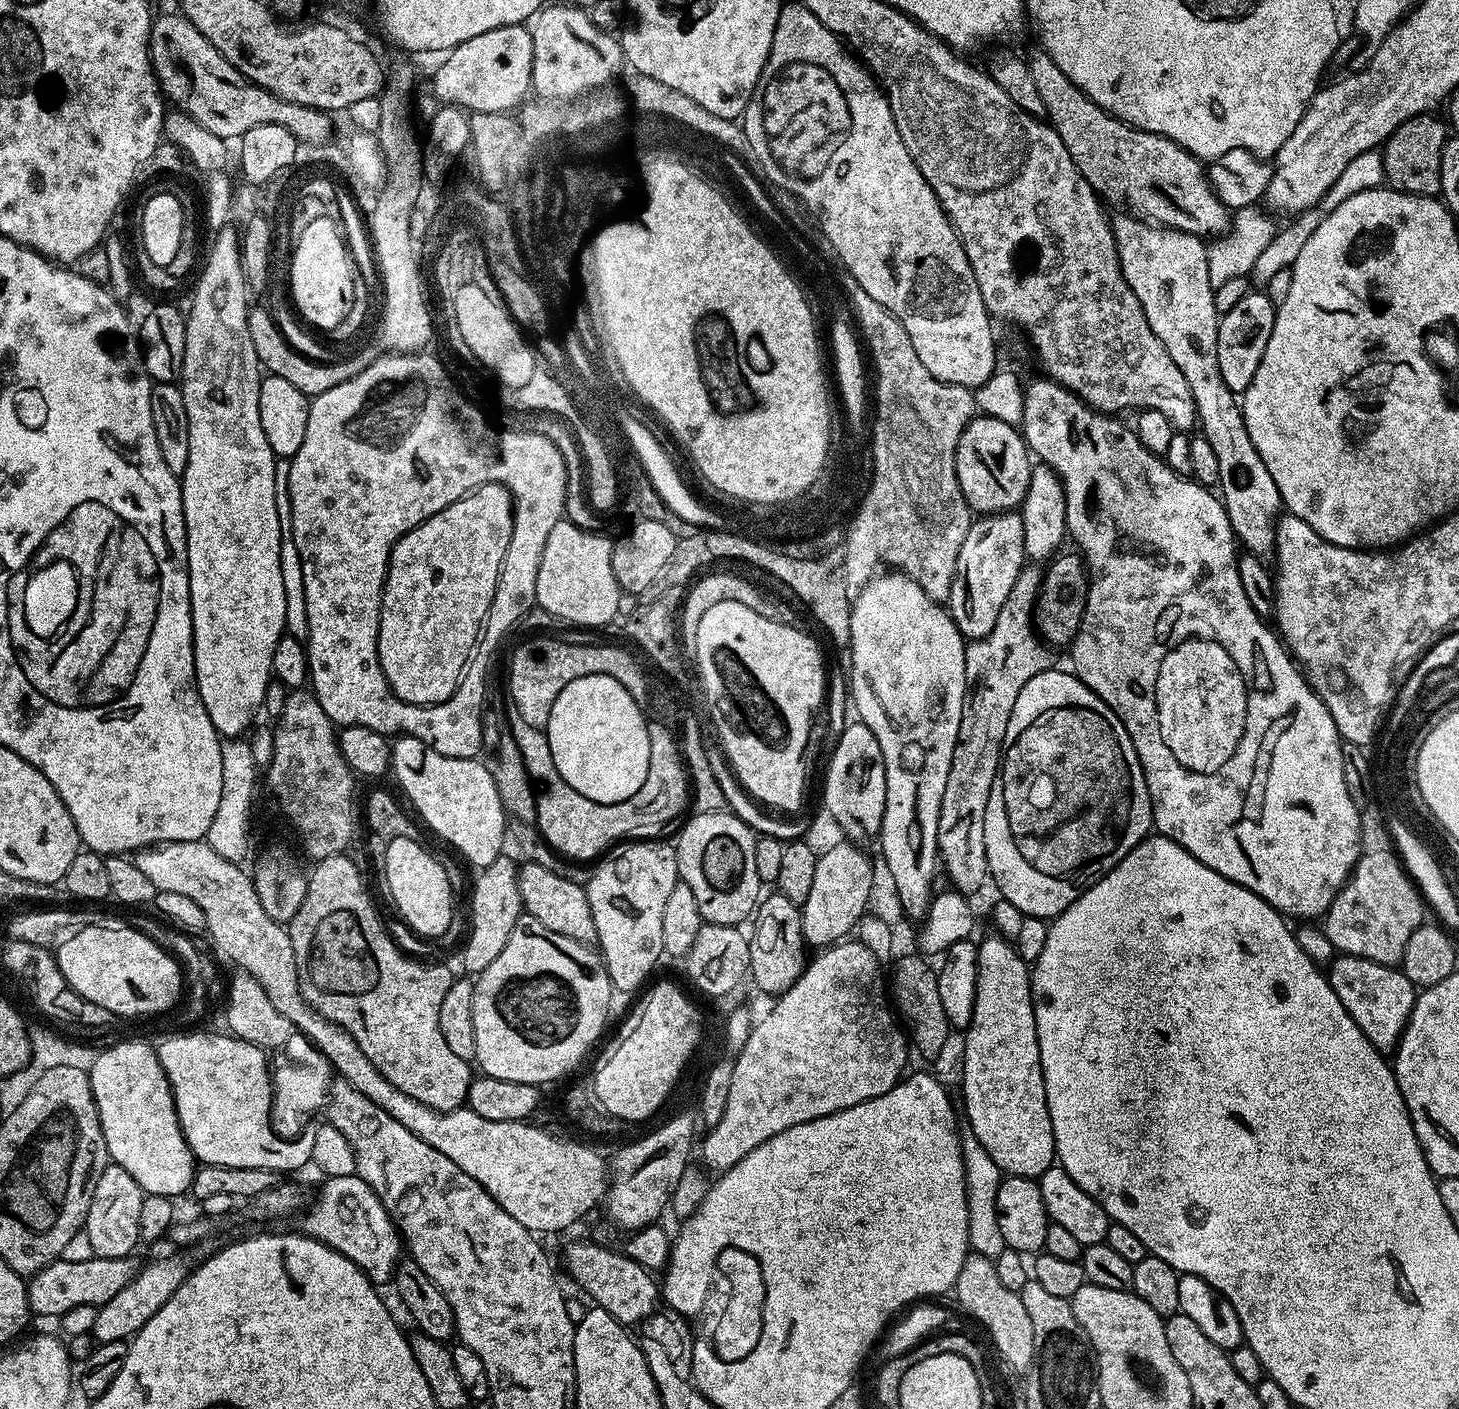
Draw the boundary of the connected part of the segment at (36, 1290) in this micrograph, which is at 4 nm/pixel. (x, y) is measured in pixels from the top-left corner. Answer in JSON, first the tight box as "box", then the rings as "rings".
{"box":[27,1255,142,1318],"rings":[[[135,1255],[122,1258],[98,1258],[93,1256],[86,1262],[66,1262],[58,1259],[53,1264],[47,1264],[42,1270],[38,1270],[27,1281],[28,1306],[33,1313],[40,1316],[53,1316],[59,1318],[66,1314],[66,1310],[74,1310],[74,1306],[94,1306],[99,1308],[101,1304],[110,1302],[122,1286],[130,1286],[142,1264],[136,1261]]]}

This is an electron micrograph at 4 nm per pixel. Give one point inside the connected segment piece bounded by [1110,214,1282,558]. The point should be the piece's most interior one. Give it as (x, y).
(1166, 268)

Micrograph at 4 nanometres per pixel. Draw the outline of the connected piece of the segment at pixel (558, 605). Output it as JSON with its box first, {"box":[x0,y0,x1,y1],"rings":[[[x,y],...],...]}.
{"box":[536,518,620,628],"rings":[[[565,518],[550,530],[546,550],[542,550],[542,566],[538,566],[536,604],[545,608],[557,621],[585,624],[600,628],[617,619],[620,584],[614,578],[613,541],[584,529]]]}

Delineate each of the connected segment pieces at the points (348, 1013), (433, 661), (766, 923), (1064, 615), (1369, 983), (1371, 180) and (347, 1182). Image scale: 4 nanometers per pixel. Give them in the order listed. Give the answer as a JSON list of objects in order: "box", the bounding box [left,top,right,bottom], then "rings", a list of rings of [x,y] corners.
[{"box":[286,855,474,1112],"rings":[[[346,855],[315,861],[313,868],[316,869],[307,877],[305,900],[286,928],[294,946],[298,982],[306,1002],[317,1016],[351,1034],[362,1054],[366,1054],[366,1058],[370,1058],[376,1069],[402,1094],[408,1094],[435,1112],[452,1112],[455,1108],[465,1107],[474,1068],[446,1046],[442,1028],[438,1026],[442,998],[446,998],[446,990],[450,990],[454,973],[444,964],[419,964],[400,953],[399,946],[388,937],[372,905],[372,896],[364,885],[366,877],[358,872]]]},{"box":[378,484,513,704],"rings":[[[482,484],[479,488],[469,492],[467,496],[462,497],[458,502],[446,506],[441,512],[434,513],[430,519],[423,520],[416,528],[411,528],[392,547],[392,553],[388,559],[388,572],[384,575],[384,593],[380,599],[378,662],[382,666],[382,674],[386,674],[386,682],[394,690],[394,694],[398,698],[402,698],[402,702],[407,704],[441,704],[452,697],[454,690],[460,684],[464,669],[469,667],[470,657],[481,639],[479,636],[484,628],[484,620],[488,617],[490,602],[494,602],[494,594],[500,577],[500,567],[506,558],[506,546],[510,546],[513,507],[512,495],[509,494],[508,489],[503,484]]]},{"box":[748,890,806,994],"rings":[[[778,890],[773,891],[773,896],[767,896],[759,901],[754,913],[756,925],[750,931],[748,942],[748,971],[750,980],[762,991],[781,994],[794,986],[794,982],[804,973],[806,945],[802,934],[800,908]]]},{"box":[1034,550,1089,646],"rings":[[[1076,550],[1073,552],[1061,551],[1053,556],[1047,567],[1043,569],[1040,578],[1040,592],[1036,596],[1034,627],[1045,644],[1068,646],[1076,639],[1086,610],[1089,583],[1083,555]]]},{"box":[1326,954,1418,1050],"rings":[[[1340,954],[1332,961],[1326,975],[1334,994],[1338,994],[1342,1006],[1346,1006],[1350,1018],[1358,1022],[1362,1034],[1370,1038],[1372,1045],[1381,1050],[1395,1049],[1418,995],[1416,985],[1406,978],[1403,970],[1390,964],[1370,962],[1361,956]]]},{"box":[1249,149,1384,288],"rings":[[[1372,149],[1367,151],[1366,154],[1360,154],[1357,158],[1354,158],[1346,166],[1346,169],[1342,170],[1342,174],[1338,176],[1317,207],[1297,213],[1288,226],[1284,227],[1283,225],[1277,231],[1276,236],[1270,240],[1270,245],[1262,250],[1261,256],[1254,262],[1254,266],[1249,272],[1249,281],[1252,280],[1253,282],[1251,285],[1256,288],[1266,288],[1275,274],[1278,274],[1280,270],[1291,268],[1292,264],[1297,261],[1299,251],[1306,246],[1307,239],[1321,225],[1327,213],[1337,209],[1346,198],[1350,198],[1350,195],[1361,193],[1362,190],[1366,189],[1379,188],[1384,181],[1384,157],[1377,149]]]},{"box":[303,1176,402,1286],"rings":[[[330,1176],[323,1181],[320,1193],[315,1193],[303,1213],[303,1235],[312,1236],[318,1242],[338,1250],[350,1262],[360,1267],[368,1279],[377,1286],[393,1279],[394,1273],[402,1259],[402,1237],[396,1230],[396,1223],[382,1206],[378,1194],[361,1176]]]}]

